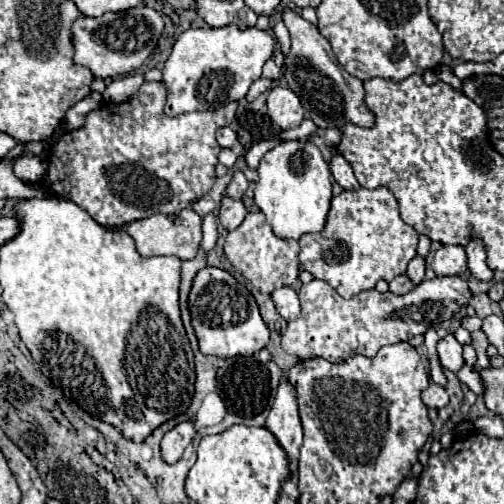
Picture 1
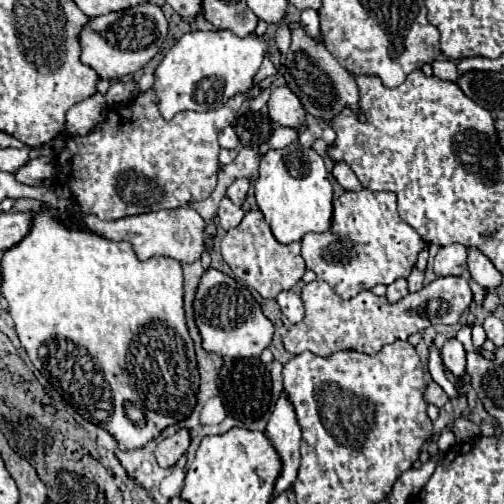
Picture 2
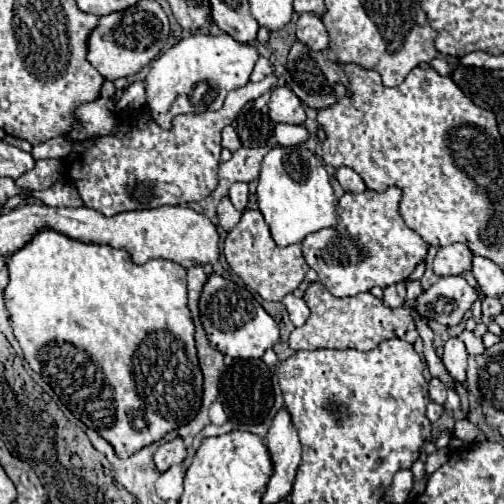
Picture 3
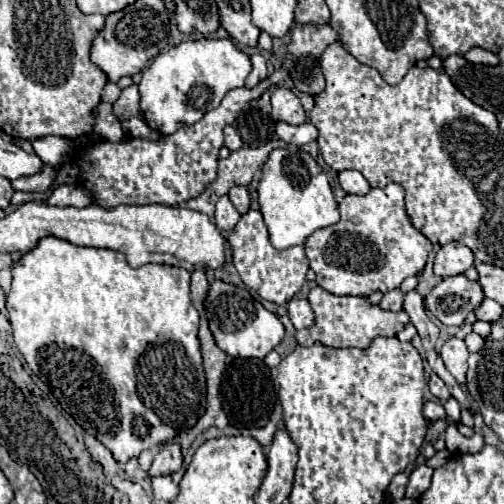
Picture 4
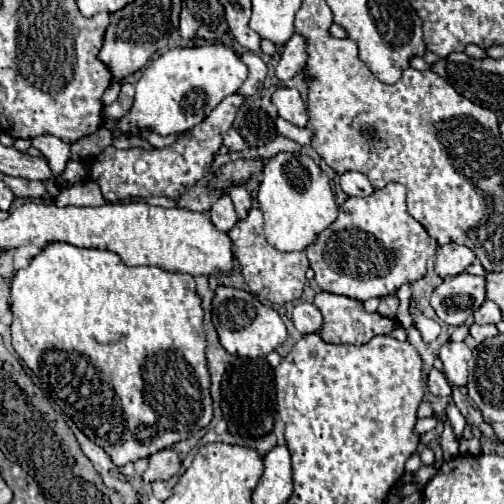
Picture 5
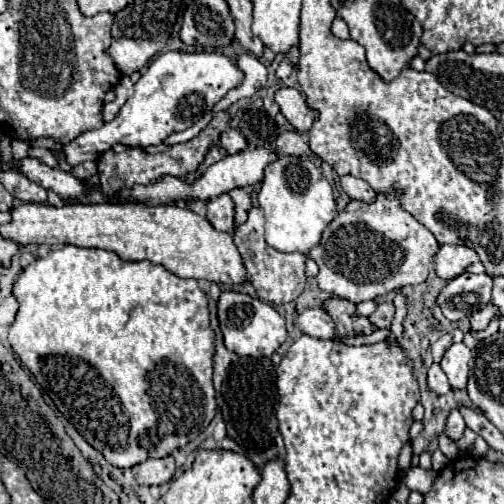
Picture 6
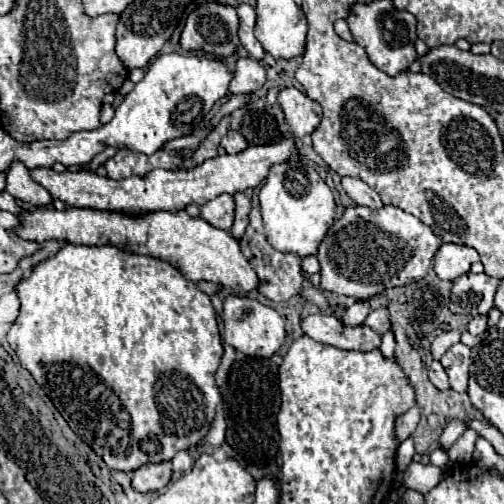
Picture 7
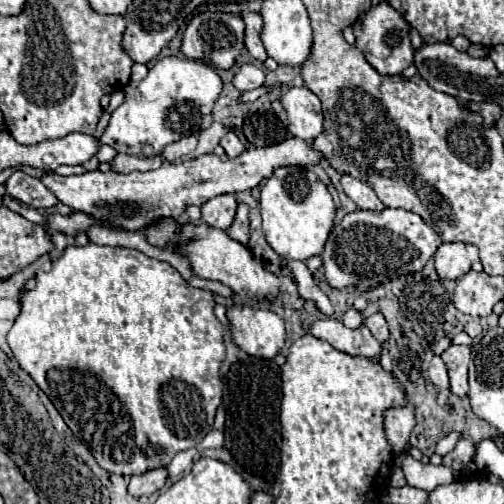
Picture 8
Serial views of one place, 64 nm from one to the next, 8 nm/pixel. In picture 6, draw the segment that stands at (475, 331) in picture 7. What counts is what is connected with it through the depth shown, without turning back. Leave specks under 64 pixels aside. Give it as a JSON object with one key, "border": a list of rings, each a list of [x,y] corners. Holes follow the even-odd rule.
{"border":[[[492,304],[482,308],[480,312],[474,312],[470,316],[470,330],[484,330],[488,326],[488,322],[492,320],[492,316],[498,316],[498,310]]]}

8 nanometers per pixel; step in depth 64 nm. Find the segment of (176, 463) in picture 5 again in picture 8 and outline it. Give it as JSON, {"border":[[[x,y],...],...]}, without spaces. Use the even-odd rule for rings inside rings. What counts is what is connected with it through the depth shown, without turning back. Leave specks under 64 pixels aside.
{"border":[[[158,468],[158,470],[152,470],[152,472],[140,474],[140,476],[132,476],[130,482],[128,482],[128,492],[136,498],[142,498],[142,496],[148,498],[164,486],[166,478],[168,478],[166,468]]]}

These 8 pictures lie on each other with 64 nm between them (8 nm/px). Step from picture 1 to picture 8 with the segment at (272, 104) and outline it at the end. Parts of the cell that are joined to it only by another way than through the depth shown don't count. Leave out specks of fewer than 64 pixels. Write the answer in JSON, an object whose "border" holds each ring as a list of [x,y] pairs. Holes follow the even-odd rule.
{"border":[[[306,86],[286,88],[282,92],[282,106],[288,112],[288,130],[302,140],[314,140],[322,134],[320,100]]]}

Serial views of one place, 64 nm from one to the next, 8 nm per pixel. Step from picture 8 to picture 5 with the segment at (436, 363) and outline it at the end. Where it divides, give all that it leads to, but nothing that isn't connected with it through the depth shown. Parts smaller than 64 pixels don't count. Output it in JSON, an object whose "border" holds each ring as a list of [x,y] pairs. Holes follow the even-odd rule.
{"border":[[[432,368],[428,374],[428,390],[436,396],[450,396],[452,394],[452,388],[450,388],[446,376],[438,368]]]}

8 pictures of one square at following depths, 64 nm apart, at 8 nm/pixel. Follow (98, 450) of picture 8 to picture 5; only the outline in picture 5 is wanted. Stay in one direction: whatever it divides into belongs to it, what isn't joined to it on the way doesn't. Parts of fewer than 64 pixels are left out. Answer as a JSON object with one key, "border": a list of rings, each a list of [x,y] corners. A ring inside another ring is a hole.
{"border":[[[52,242],[52,244],[46,246],[46,250],[42,250],[42,254],[38,254],[38,256],[30,262],[28,268],[22,268],[22,270],[16,272],[16,276],[14,276],[14,280],[12,280],[12,314],[14,314],[14,322],[12,322],[12,346],[14,346],[14,350],[18,352],[18,356],[20,356],[20,358],[24,360],[24,364],[40,378],[40,384],[42,384],[44,392],[60,406],[60,410],[62,410],[68,418],[72,418],[72,422],[74,422],[94,444],[98,444],[98,446],[110,456],[110,460],[112,460],[116,466],[126,466],[126,464],[136,462],[136,460],[140,460],[140,458],[152,456],[152,454],[156,454],[156,452],[160,452],[160,450],[164,450],[164,448],[172,448],[176,442],[194,436],[198,430],[202,430],[202,428],[206,428],[206,426],[210,424],[210,420],[212,420],[212,398],[210,398],[210,372],[208,372],[208,364],[206,364],[206,346],[208,346],[208,338],[206,338],[206,332],[204,332],[202,296],[196,294],[196,282],[194,282],[192,276],[172,274],[172,272],[166,272],[166,270],[162,270],[162,268],[158,268],[158,266],[136,266],[136,268],[130,268],[130,266],[126,266],[126,264],[120,260],[120,256],[116,256],[116,254],[110,252],[110,250],[78,248],[78,246],[72,246],[72,244]],[[94,366],[100,370],[102,382],[106,382],[106,384],[100,384],[100,376],[94,376]]]}

